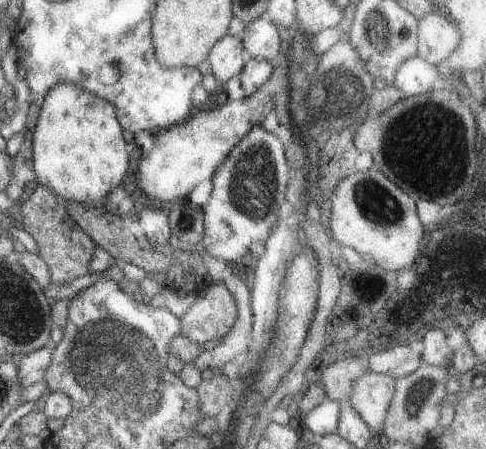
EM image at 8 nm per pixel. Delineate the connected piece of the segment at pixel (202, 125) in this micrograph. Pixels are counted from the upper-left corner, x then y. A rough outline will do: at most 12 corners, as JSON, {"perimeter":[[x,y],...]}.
{"perimeter":[[250,59],[245,96],[154,133],[135,195],[185,200],[272,110],[276,67]]}

